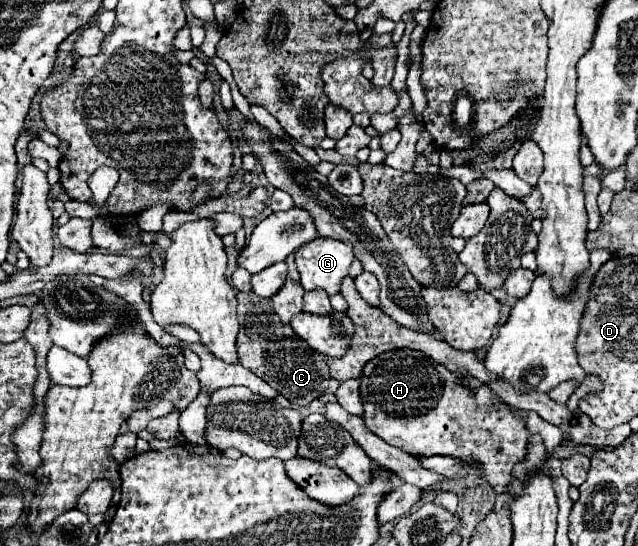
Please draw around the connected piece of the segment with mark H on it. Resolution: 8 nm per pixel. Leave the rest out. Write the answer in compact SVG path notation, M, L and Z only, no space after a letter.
M394 349L376 355L370 363L366 363L362 371L360 395L364 405L362 419L368 431L382 437L388 445L416 457L450 455L460 461L478 461L482 465L482 477L498 493L504 493L514 465L520 463L526 455L530 435L526 431L522 413L510 411L506 403L498 401L488 387L480 387L476 395L466 391L454 373L450 373L444 365L436 363L420 351Z

